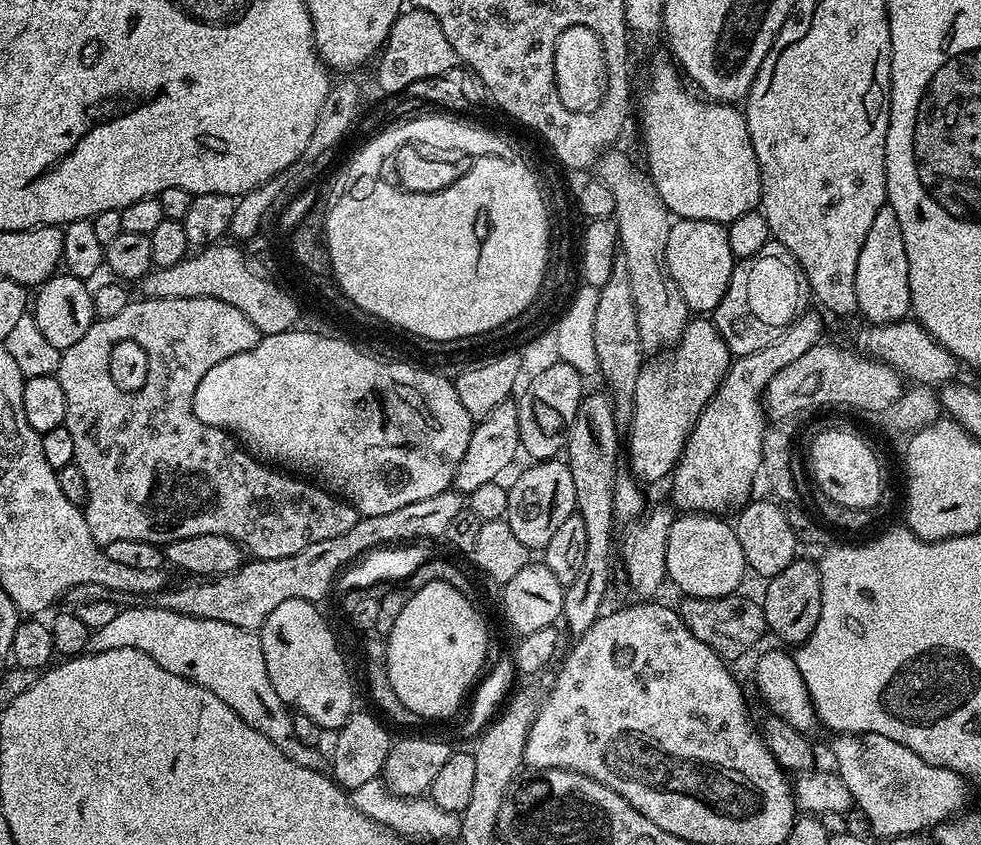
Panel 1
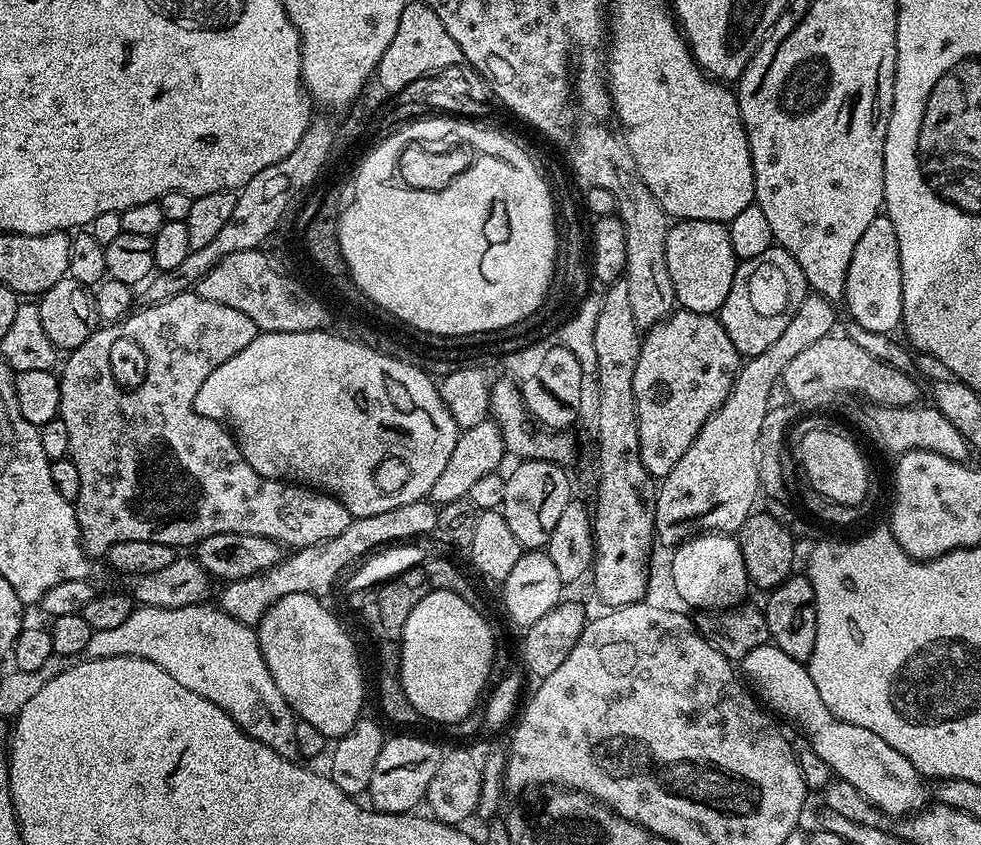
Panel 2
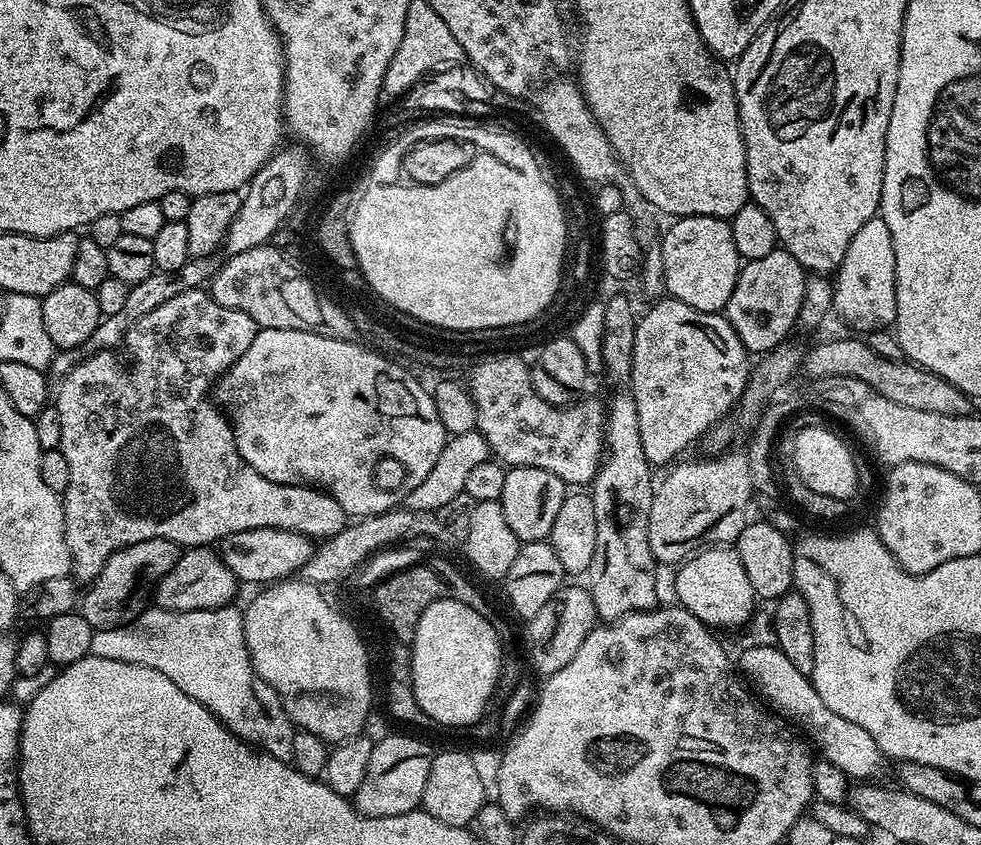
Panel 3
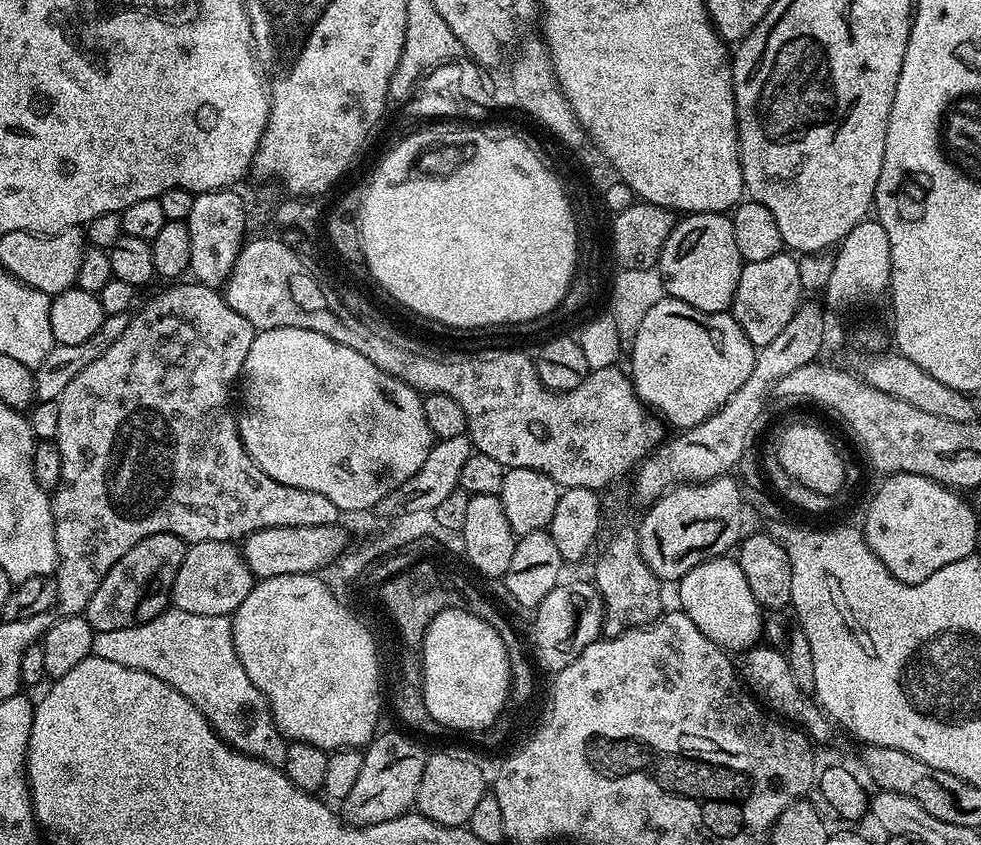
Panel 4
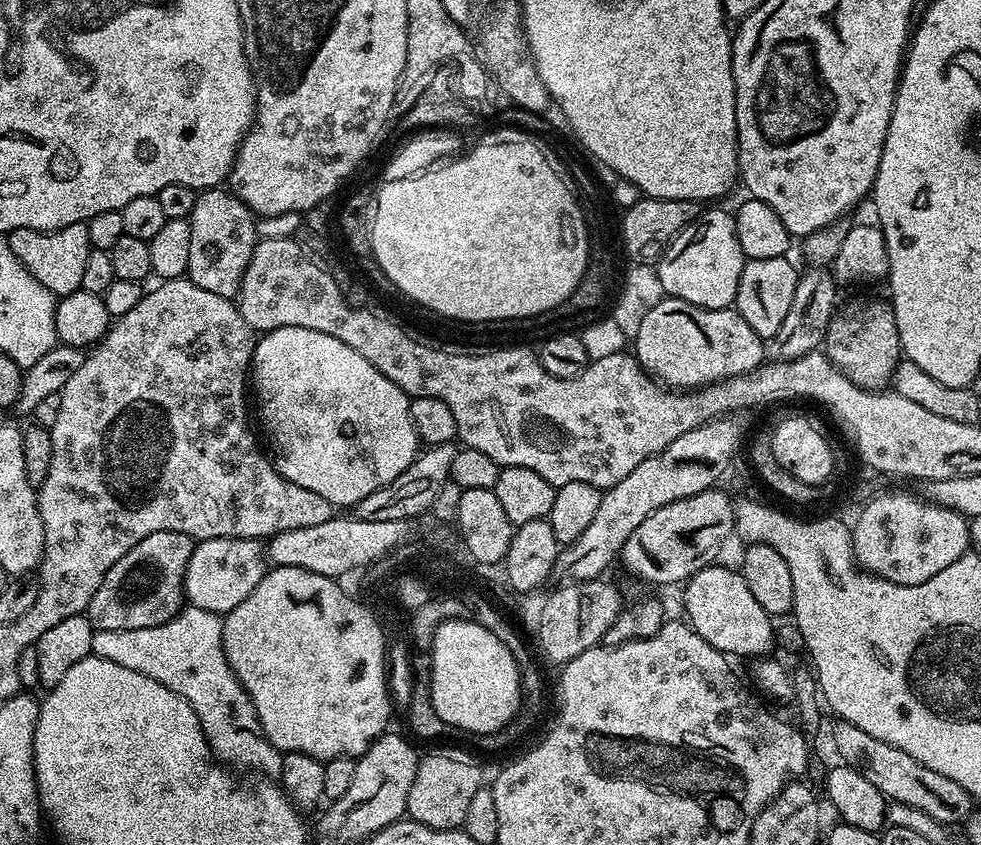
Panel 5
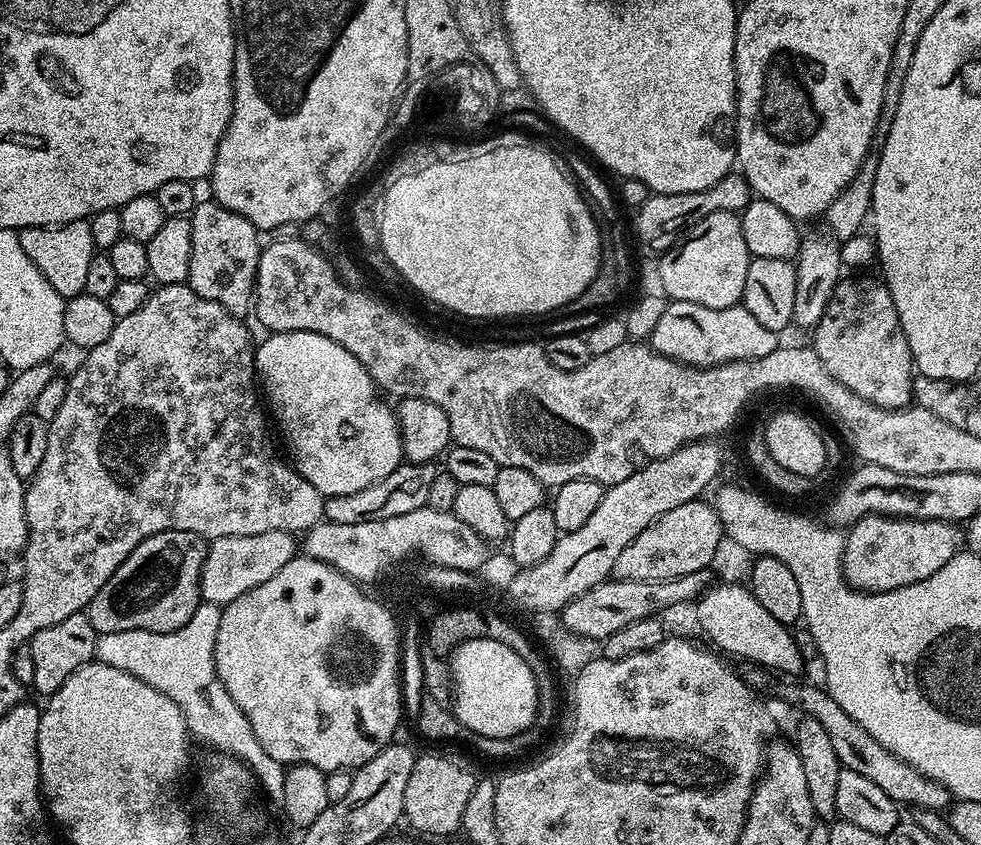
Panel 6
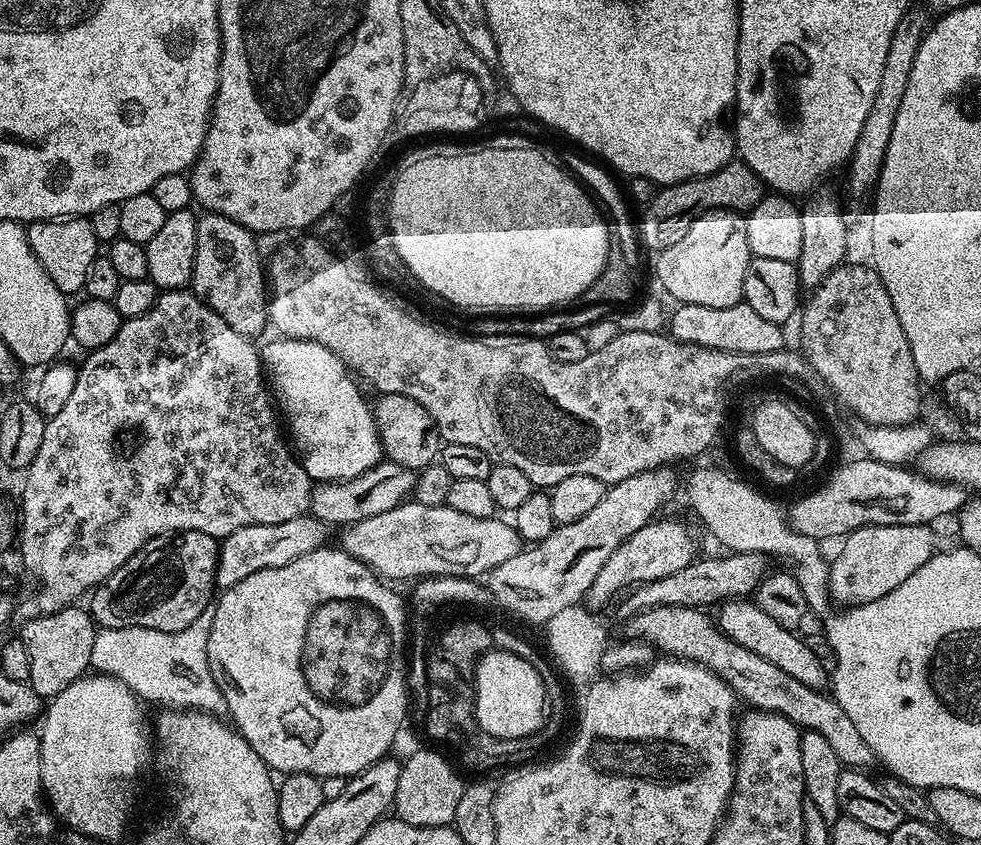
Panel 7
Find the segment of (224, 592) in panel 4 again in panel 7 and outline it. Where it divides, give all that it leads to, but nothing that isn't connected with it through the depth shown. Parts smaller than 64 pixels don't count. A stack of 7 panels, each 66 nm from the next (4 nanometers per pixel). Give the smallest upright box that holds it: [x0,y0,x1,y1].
[216,514,329,589]

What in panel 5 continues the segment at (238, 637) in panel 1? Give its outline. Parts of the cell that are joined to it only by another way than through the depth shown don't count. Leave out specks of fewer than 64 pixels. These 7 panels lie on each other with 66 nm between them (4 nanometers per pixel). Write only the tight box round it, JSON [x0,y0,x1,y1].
[92,606,284,778]

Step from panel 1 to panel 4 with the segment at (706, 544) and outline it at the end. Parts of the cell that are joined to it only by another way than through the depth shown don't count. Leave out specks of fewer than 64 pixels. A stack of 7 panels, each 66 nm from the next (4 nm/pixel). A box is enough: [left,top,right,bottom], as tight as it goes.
[679,554,765,650]

